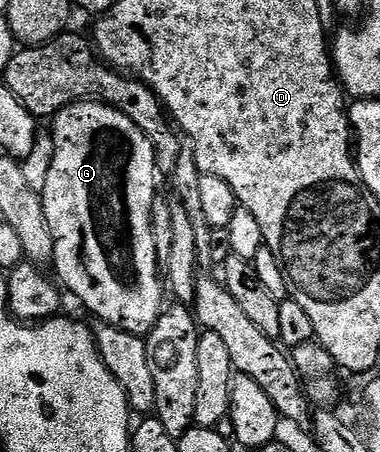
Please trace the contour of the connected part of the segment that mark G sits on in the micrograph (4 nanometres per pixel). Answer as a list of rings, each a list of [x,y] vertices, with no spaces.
[[[100,100],[75,102],[63,108],[53,115],[51,125],[55,156],[51,160],[51,172],[47,172],[47,184],[39,193],[43,212],[47,212],[51,240],[55,240],[52,269],[57,269],[60,285],[68,293],[70,290],[94,314],[97,322],[106,322],[123,332],[148,335],[167,302],[163,266],[157,261],[151,224],[151,208],[159,196],[159,171],[151,140],[123,112]]]

